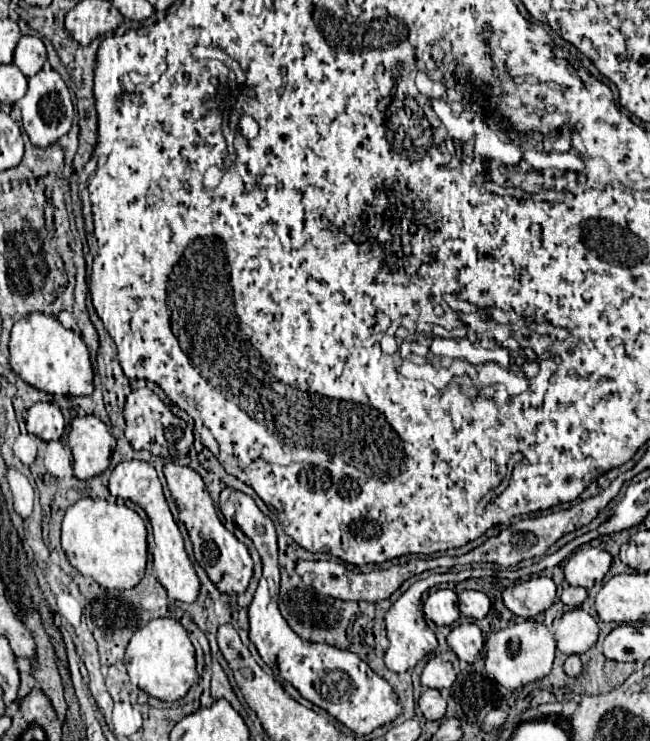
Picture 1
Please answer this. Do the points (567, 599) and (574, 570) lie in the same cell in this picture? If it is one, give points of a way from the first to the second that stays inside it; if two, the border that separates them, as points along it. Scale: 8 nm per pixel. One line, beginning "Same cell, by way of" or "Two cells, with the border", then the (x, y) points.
Two cells, with the border (567, 584), (570, 584), (574, 587), (583, 587), (584, 589), (587, 589), (590, 592)

